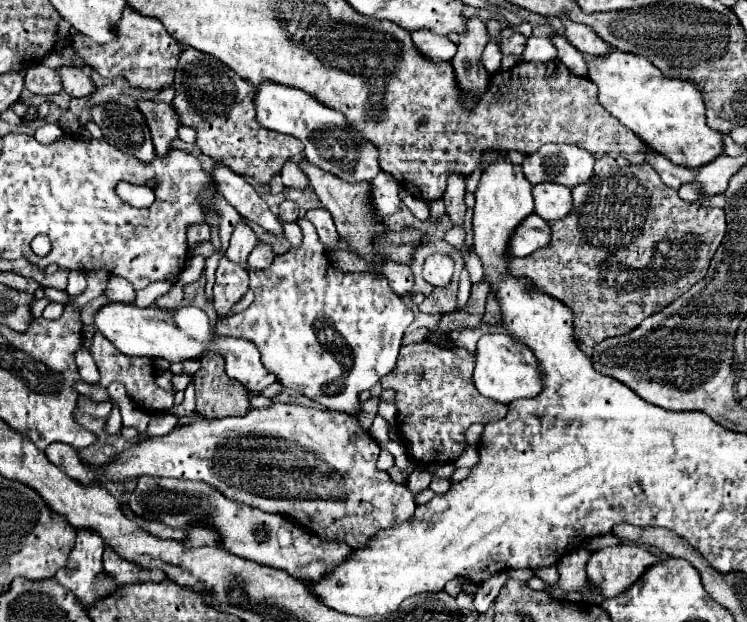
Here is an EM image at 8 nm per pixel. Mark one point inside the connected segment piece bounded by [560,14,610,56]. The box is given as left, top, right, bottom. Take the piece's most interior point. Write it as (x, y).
(578, 35)

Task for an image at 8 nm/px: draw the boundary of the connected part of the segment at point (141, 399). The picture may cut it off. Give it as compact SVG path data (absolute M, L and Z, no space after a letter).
M100 332L94 334L92 338L92 346L90 346L90 354L98 366L100 372L100 380L96 382L96 386L106 388L112 382L122 382L126 386L126 394L134 404L140 404L144 410L150 410L150 414L158 414L158 412L168 412L174 406L174 396L166 390L162 390L156 384L156 376L154 376L154 366L150 358L128 358L122 352L118 352L104 336L100 336Z

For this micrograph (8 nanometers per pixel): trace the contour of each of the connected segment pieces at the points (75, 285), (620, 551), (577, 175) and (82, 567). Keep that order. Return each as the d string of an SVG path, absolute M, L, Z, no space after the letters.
M70 271L66 292L68 292L70 296L76 296L76 294L84 292L84 288L86 288L85 273L78 271Z
M618 544L592 552L586 564L586 574L590 584L600 588L604 598L612 598L632 586L640 578L640 572L656 560L658 558L654 554L640 546Z
M568 144L542 146L536 154L526 156L522 162L522 172L532 186L552 180L574 188L592 178L592 168L594 156L580 146Z
M80 528L76 546L68 556L68 564L56 572L56 580L70 588L82 606L90 606L100 598L92 592L92 582L96 574L102 572L102 552L104 540L100 534L88 528Z

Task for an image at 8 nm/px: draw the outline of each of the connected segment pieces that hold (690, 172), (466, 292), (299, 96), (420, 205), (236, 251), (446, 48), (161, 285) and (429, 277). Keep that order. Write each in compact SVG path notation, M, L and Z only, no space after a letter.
M652 154L646 158L648 164L652 164L652 168L656 168L656 172L660 174L662 182L674 190L678 190L684 184L692 184L696 182L698 170L696 168L686 168L686 166L678 166L674 162L670 162L668 158L664 158L662 154Z
M463 268L460 280L459 280L459 287L458 287L458 293L457 293L457 303L458 306L463 308L470 296L470 290L471 290L471 280L469 277L468 272L466 272L466 269Z
M264 80L256 86L254 108L256 118L264 128L282 134L292 134L298 140L302 140L306 148L306 158L310 162L316 162L316 166L326 168L326 172L332 172L348 182L374 180L374 176L380 172L376 148L368 140L364 140L356 130L350 130L340 112L334 112L324 104L318 104L318 100L308 96L306 92Z
M400 188L400 198L402 198L402 202L412 210L412 214L414 214L418 220L426 220L426 218L430 216L428 204L422 202L422 200L418 200L418 198L414 198L414 196L410 196L404 188Z
M242 218L242 220L236 224L234 232L232 232L232 238L230 238L230 246L228 246L228 250L226 250L226 256L228 256L230 260L234 260L236 264L244 266L244 268L250 268L246 260L248 260L248 254L254 250L256 242L258 242L258 238L256 238L254 230L252 230L252 228L246 224L246 220Z
M424 28L412 32L412 40L416 44L416 48L428 56L432 62L444 62L444 60L452 60L454 54L456 54L456 44L450 42L446 36L438 36L438 34L432 34Z
M156 282L156 284L150 284L148 288L136 292L136 298L134 298L134 304L136 306L150 306L154 304L154 300L162 294L166 294L170 290L170 284L168 282Z
M428 256L424 262L422 276L432 286L446 286L452 278L454 262L450 256Z

